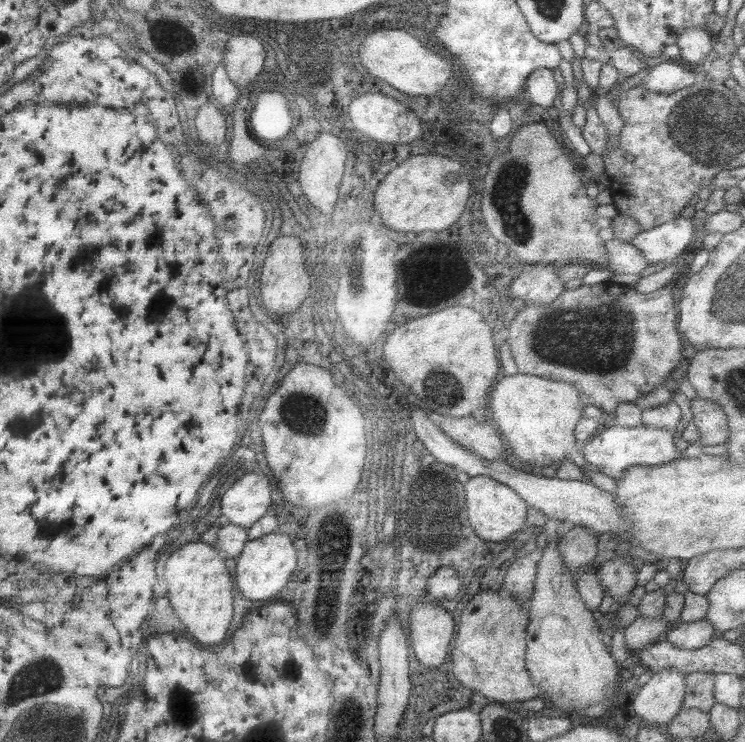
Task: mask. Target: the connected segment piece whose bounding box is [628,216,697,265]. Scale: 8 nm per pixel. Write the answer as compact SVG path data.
M677 217L647 230L640 230L628 241L639 250L647 265L675 260L697 232L692 218Z

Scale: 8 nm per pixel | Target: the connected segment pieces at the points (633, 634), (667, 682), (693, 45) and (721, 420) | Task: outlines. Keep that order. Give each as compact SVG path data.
M638 616L623 630L624 646L630 648L630 650L641 651L658 639L662 639L663 634L671 628L670 624L662 618L653 620Z
M664 668L630 695L634 718L646 726L667 724L682 708L684 676L679 670Z
M686 28L682 30L676 42L680 52L678 61L699 72L698 68L702 61L713 52L711 48L713 40L712 35L705 29Z
M695 397L689 399L692 425L698 443L704 446L723 445L727 440L727 421L721 407L714 402Z

